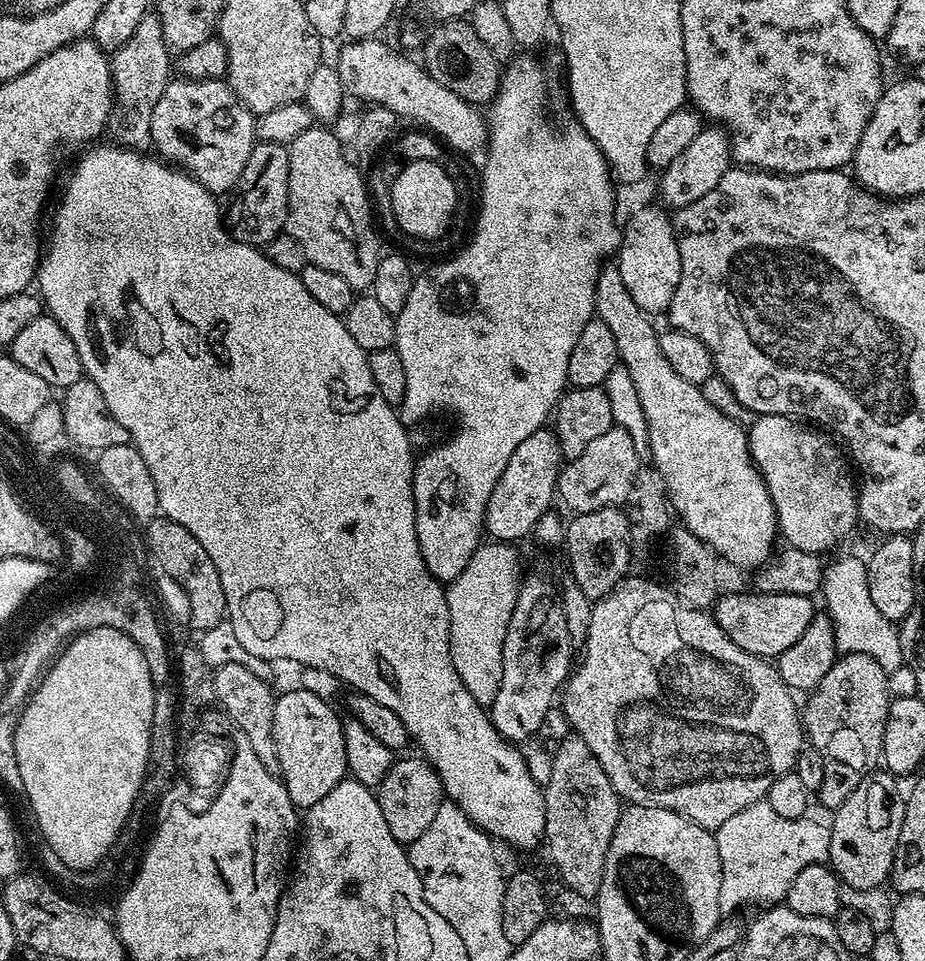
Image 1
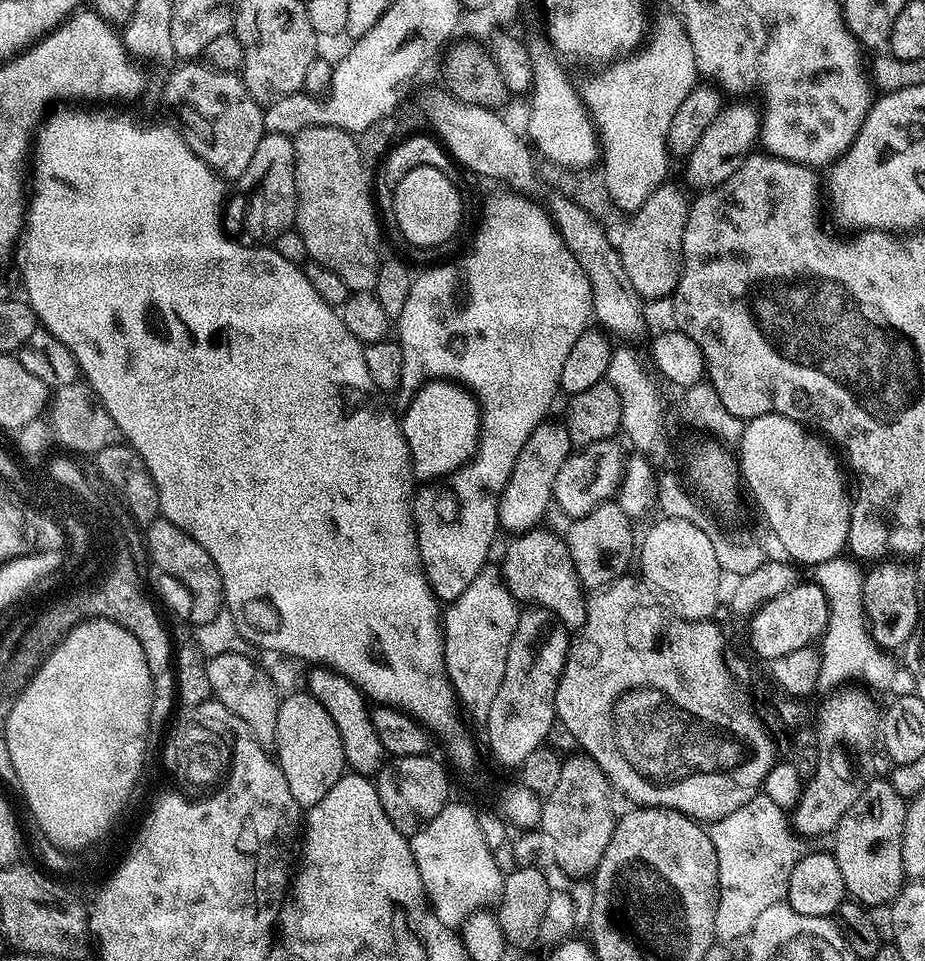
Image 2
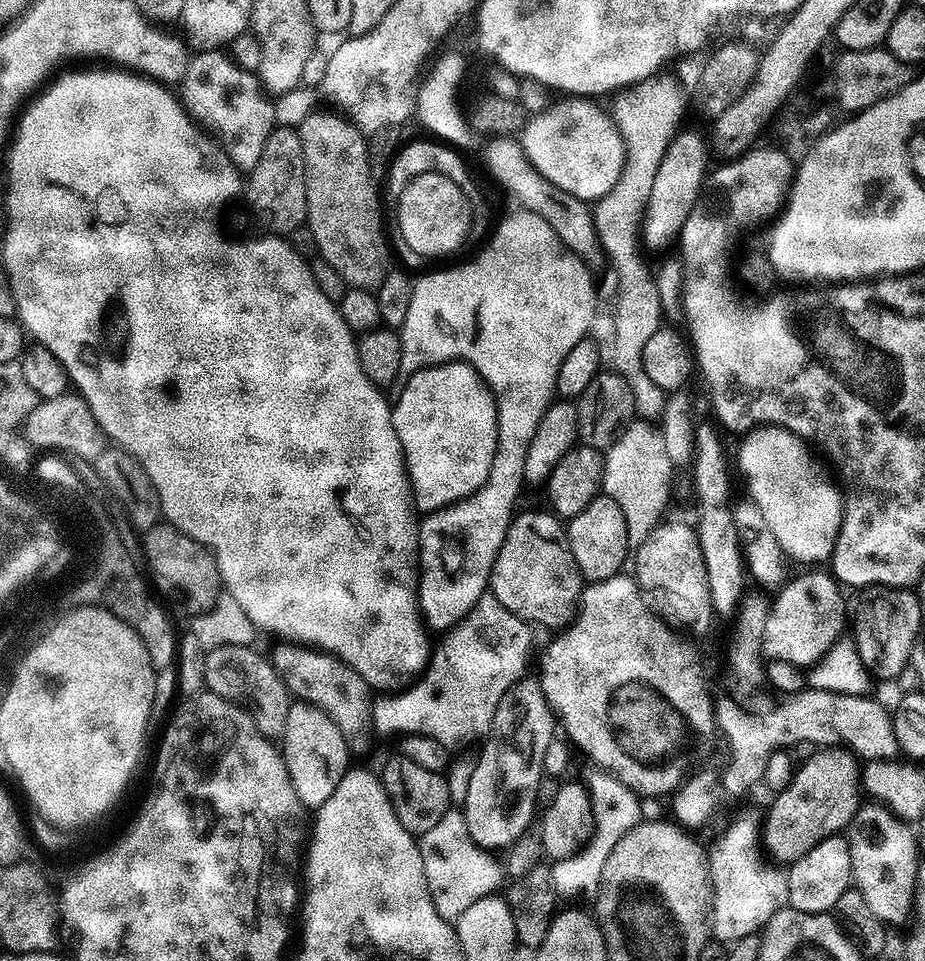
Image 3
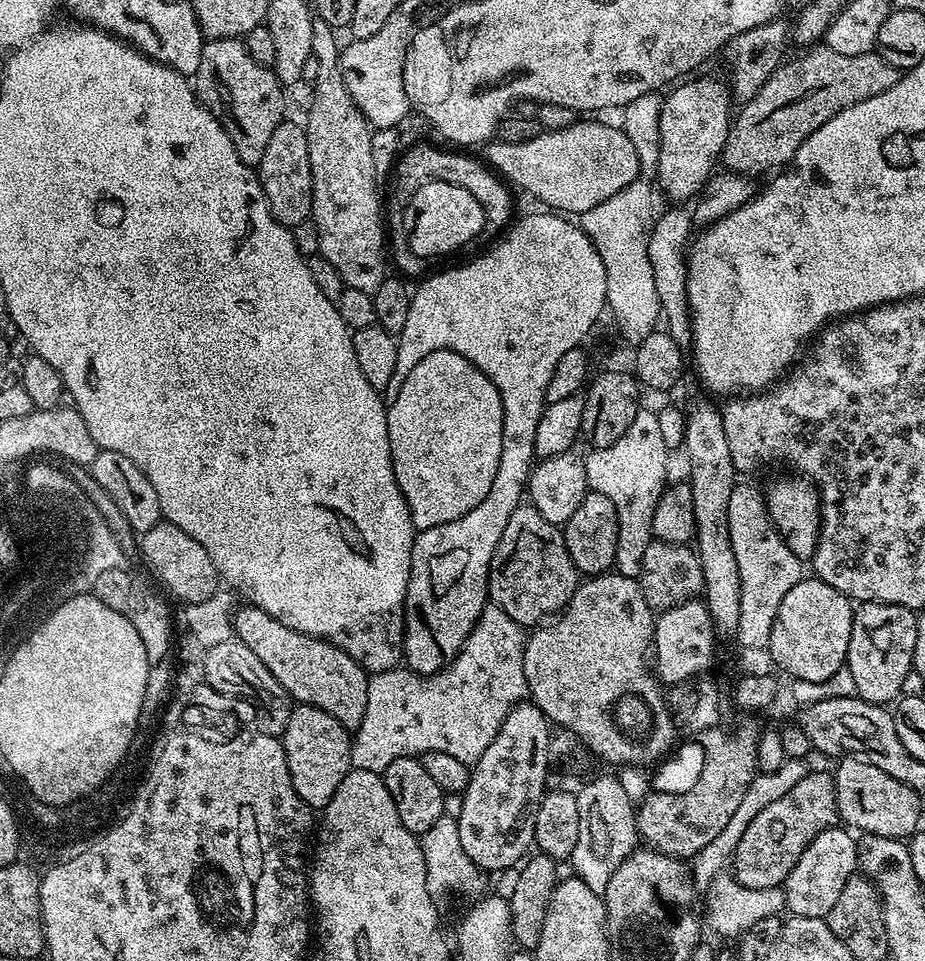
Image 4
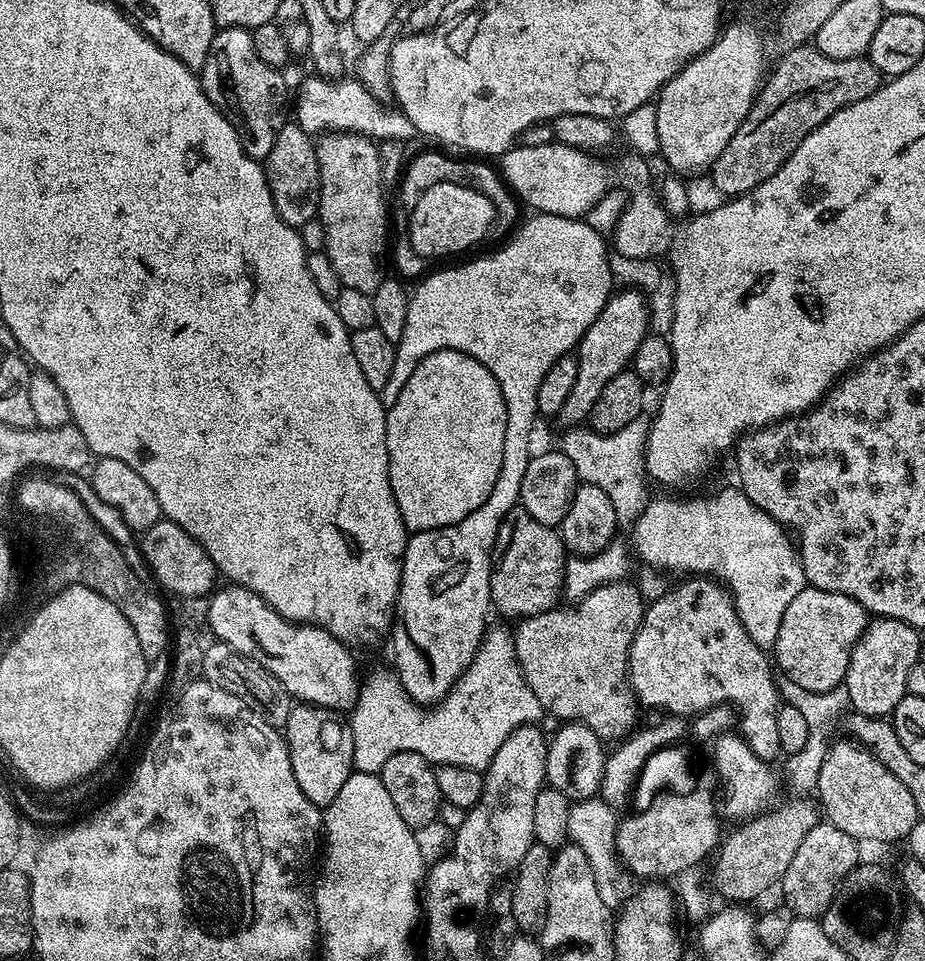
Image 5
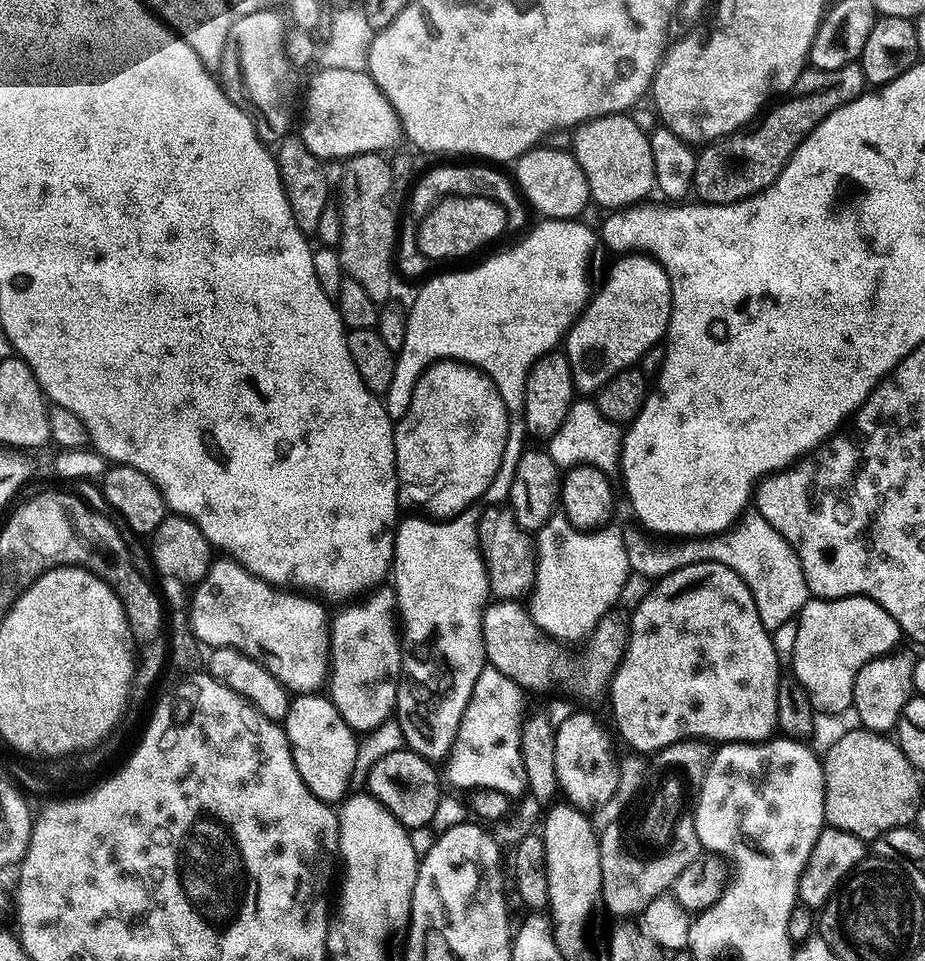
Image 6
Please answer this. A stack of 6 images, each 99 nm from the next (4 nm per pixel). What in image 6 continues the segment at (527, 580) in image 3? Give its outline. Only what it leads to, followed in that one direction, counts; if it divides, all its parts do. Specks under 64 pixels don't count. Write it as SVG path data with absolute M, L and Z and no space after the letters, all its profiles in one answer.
M488 506L480 512L480 523L476 525L480 535L480 550L484 553L484 565L488 571L488 591L496 600L519 601L527 597L536 582L536 545L533 537L524 531L508 506Z

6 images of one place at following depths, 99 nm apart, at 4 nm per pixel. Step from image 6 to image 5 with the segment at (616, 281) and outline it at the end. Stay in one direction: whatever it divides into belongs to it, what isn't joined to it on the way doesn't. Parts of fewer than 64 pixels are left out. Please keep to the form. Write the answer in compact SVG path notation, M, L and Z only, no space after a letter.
M640 290L620 291L609 296L602 314L598 314L596 321L584 331L584 336L578 345L576 356L578 378L574 378L574 390L570 390L570 398L566 398L566 403L563 404L558 417L559 423L564 423L562 425L565 429L583 425L591 417L594 402L598 402L598 394L602 394L606 382L610 382L614 374L629 367L638 346L642 346L644 337L649 335L648 304L644 301L645 293Z

